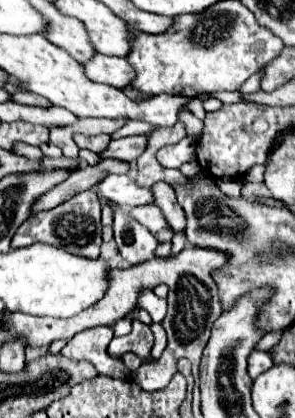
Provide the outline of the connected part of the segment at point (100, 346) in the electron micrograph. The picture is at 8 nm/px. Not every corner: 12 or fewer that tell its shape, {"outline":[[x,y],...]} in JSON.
{"outline":[[111,327],[77,333],[61,349],[65,357],[87,359],[99,375],[127,377],[123,361],[107,355]]}

